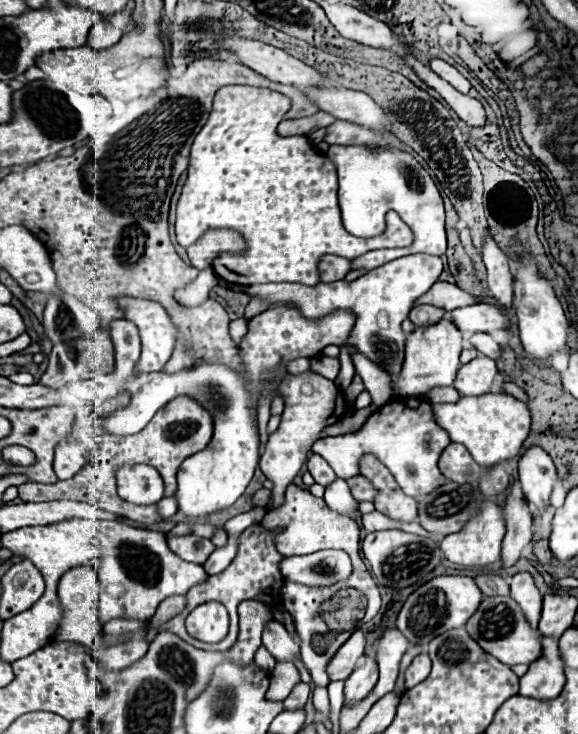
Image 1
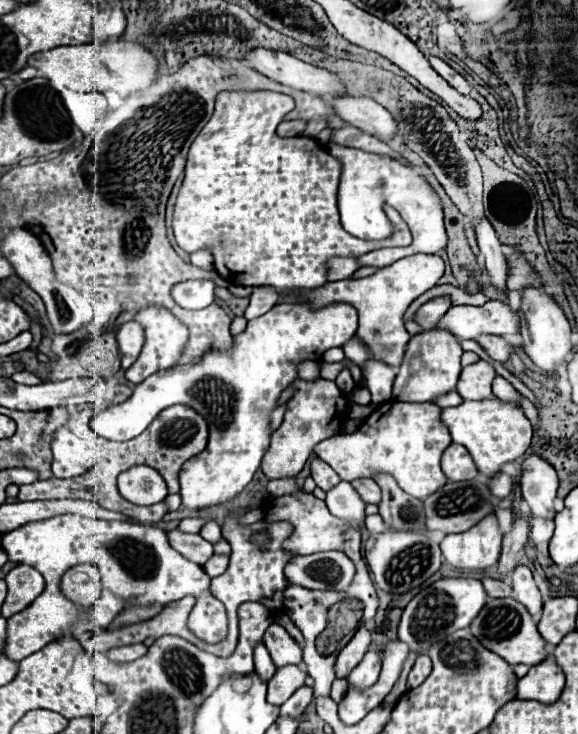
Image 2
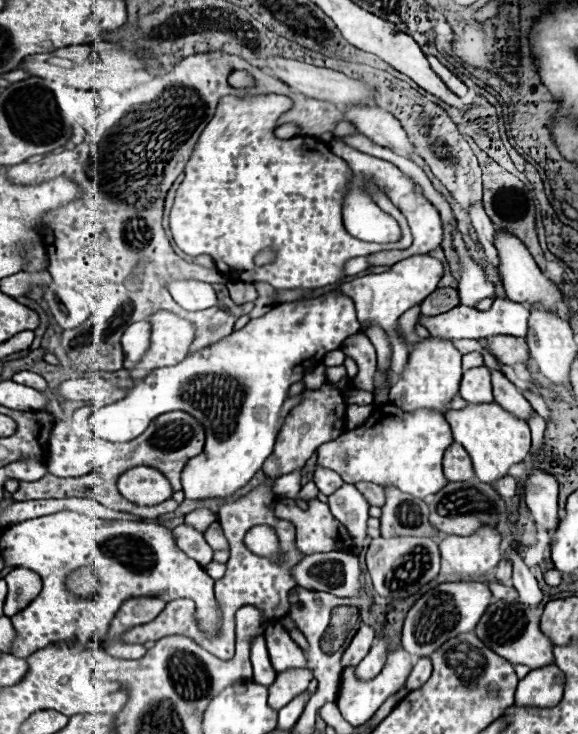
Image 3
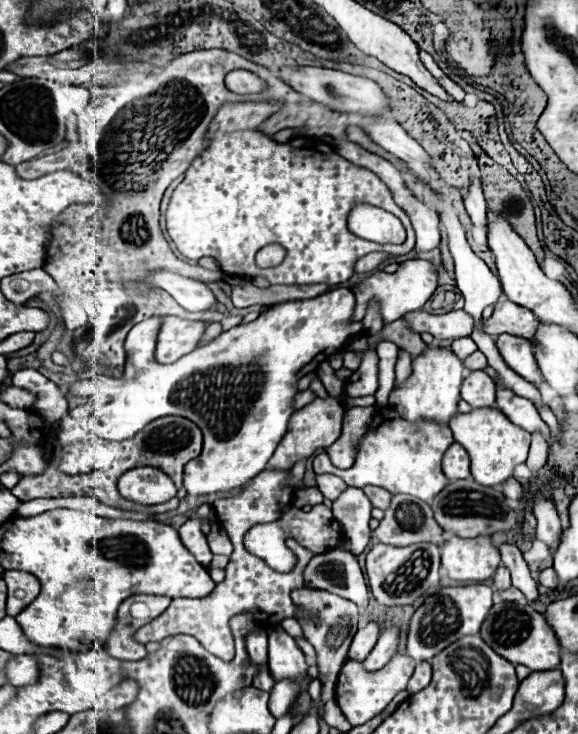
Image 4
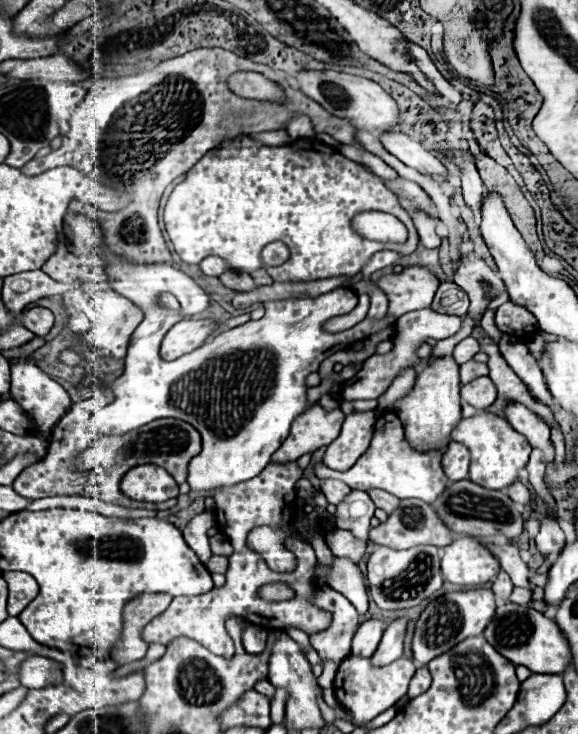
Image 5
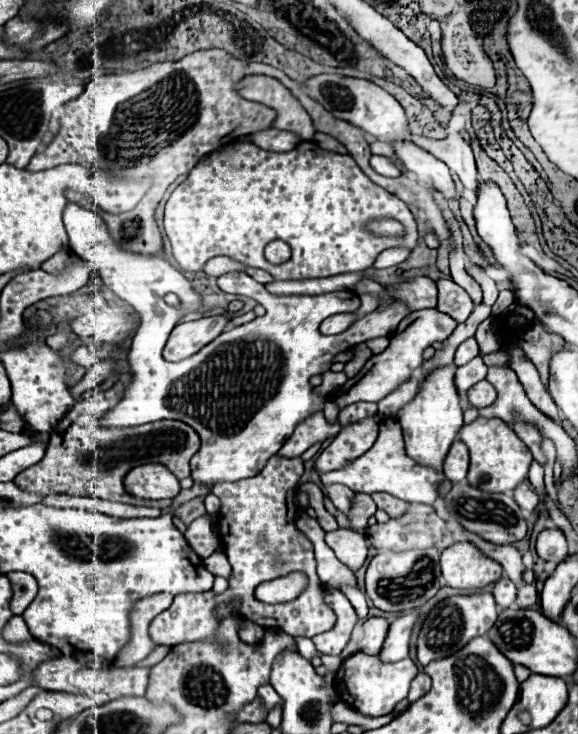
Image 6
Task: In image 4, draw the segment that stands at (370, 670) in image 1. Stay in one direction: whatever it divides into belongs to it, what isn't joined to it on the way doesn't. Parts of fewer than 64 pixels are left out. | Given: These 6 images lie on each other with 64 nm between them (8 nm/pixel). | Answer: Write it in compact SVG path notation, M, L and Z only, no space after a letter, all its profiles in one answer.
M398 626L386 628L380 634L380 640L374 646L372 654L364 660L366 670L380 670L380 668L384 668L392 660L392 656L398 654L398 640L400 640L400 628Z

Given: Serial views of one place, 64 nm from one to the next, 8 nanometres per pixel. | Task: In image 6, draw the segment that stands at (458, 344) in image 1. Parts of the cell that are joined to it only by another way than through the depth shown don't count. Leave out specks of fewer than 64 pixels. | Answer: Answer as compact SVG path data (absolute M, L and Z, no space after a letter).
M444 366L434 370L426 376L424 382L420 382L420 394L400 410L398 420L404 430L404 442L406 442L406 454L416 460L422 466L434 468L442 472L444 458L448 454L448 448L456 440L458 430L462 428L462 408L460 398L456 394L456 386L452 382L452 374L456 372L456 366Z

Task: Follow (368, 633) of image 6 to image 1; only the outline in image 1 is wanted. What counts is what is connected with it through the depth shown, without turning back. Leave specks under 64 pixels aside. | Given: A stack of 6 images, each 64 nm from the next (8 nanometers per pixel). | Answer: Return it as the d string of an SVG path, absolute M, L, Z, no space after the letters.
M356 630L352 638L348 638L344 646L340 646L340 650L336 652L336 658L332 658L332 664L328 664L330 678L346 680L348 674L352 674L358 658L364 656L364 648L366 648L366 636L360 630Z

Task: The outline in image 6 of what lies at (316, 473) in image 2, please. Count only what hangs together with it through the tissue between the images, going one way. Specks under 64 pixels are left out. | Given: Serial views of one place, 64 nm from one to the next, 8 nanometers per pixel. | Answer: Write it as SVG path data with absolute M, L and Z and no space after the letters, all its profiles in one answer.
M330 486L326 488L328 490L328 496L330 500L334 502L334 506L342 512L342 514L348 514L350 508L352 508L352 500L356 494L352 494L352 490L348 490L346 486Z

